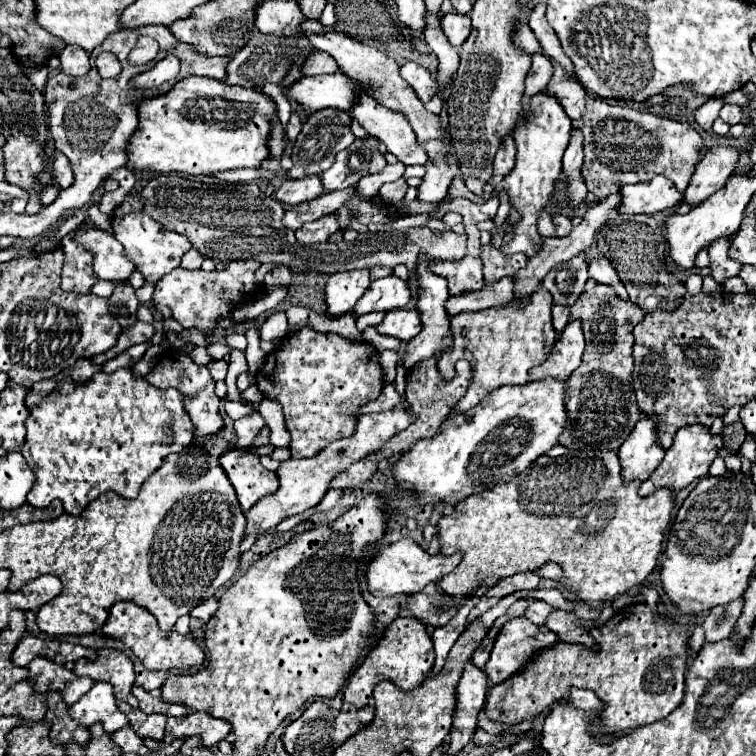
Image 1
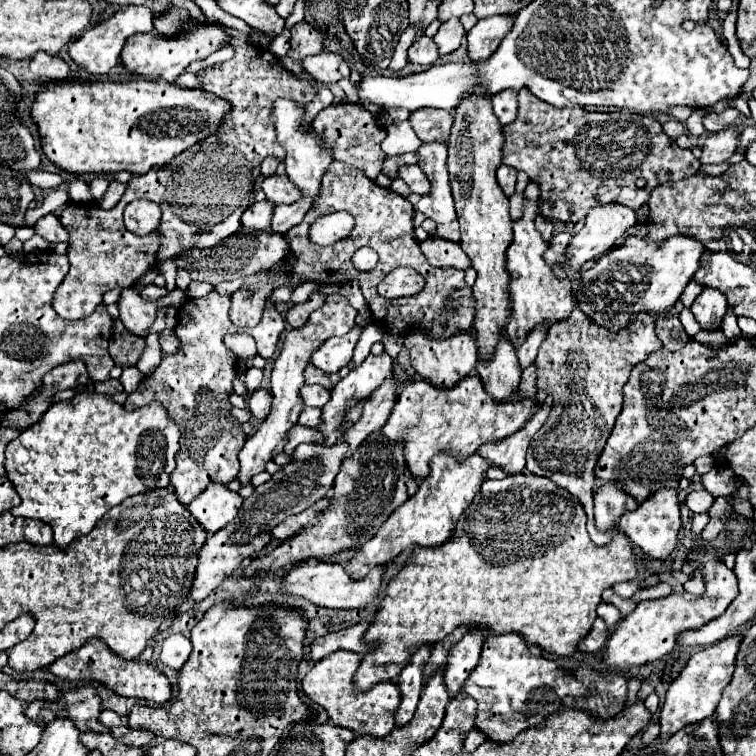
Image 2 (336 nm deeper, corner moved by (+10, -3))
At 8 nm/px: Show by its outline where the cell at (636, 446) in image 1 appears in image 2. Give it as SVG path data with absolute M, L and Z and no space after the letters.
M602 486L598 494L594 494L594 520L600 532L608 532L618 524L618 518L624 512L632 512L638 508L638 502L630 498L620 486Z

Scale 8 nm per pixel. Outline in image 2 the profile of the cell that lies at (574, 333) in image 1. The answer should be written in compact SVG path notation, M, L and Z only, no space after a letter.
M546 400L546 406L542 406L530 422L526 422L522 426L522 430L518 430L518 434L512 434L510 438L506 438L506 442L494 442L494 446L486 444L478 448L478 454L490 462L490 466L496 466L500 470L506 472L506 476L514 476L514 474L522 474L524 472L524 456L526 456L526 448L530 438L542 428L542 424L546 422L550 412L550 400Z

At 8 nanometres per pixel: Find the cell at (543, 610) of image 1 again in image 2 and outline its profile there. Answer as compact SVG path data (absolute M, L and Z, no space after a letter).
M596 618L594 628L592 628L590 634L580 642L578 648L580 648L582 652L596 652L596 650L600 650L600 648L606 646L608 636L610 636L610 630L608 630L606 622L604 622L602 618Z

